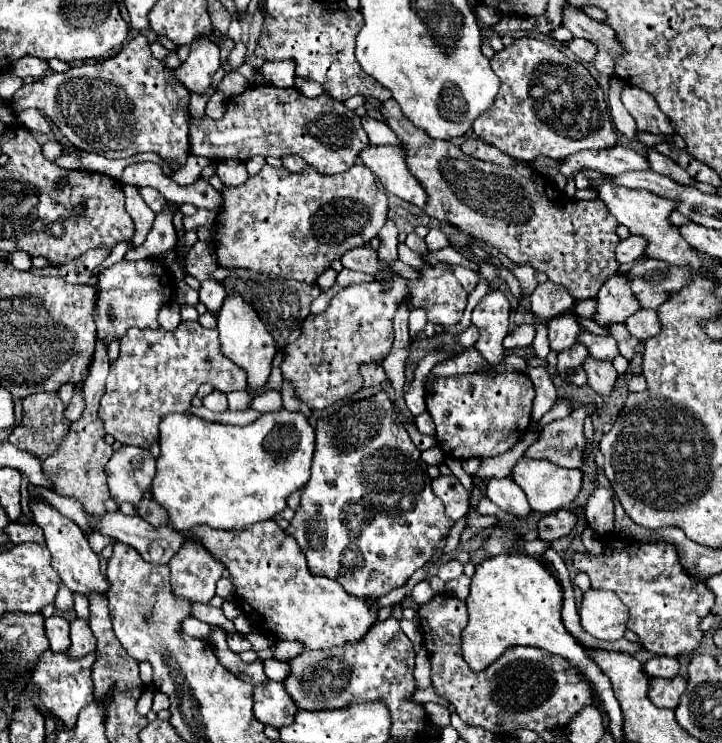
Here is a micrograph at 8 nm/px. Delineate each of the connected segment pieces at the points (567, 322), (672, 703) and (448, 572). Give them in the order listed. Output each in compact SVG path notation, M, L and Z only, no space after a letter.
M570 311L564 313L548 323L548 339L550 339L550 349L554 351L564 351L572 347L578 339L578 335L584 333L584 325L580 323L580 315Z
M680 675L674 677L674 679L652 677L652 679L650 679L648 697L650 697L650 701L652 701L654 705L658 705L658 707L676 709L684 691L686 691L686 679L680 677Z
M450 559L438 567L438 577L442 581L452 581L452 579L458 579L460 575L462 575L462 563L456 559Z

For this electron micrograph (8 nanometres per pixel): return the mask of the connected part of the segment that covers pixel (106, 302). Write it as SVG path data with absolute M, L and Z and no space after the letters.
M144 259L144 261L126 261L102 269L96 275L96 307L94 307L94 323L96 323L96 339L104 345L112 341L120 341L122 335L130 327L138 329L158 329L158 311L166 301L170 301L174 293L174 279L168 267L160 259Z

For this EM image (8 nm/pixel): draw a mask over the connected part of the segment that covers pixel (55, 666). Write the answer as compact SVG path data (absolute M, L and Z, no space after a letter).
M48 649L38 657L38 663L32 671L32 681L40 691L42 705L50 715L60 717L66 727L74 727L78 711L94 701L94 687L90 679L92 663L94 663L94 653L80 659L68 659L66 653L52 653Z

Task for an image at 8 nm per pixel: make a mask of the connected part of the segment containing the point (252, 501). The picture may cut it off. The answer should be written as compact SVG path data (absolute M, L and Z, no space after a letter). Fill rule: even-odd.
M284 407L262 413L254 423L244 427L206 421L190 413L172 413L160 423L158 445L160 457L150 491L168 511L170 525L174 529L188 531L196 525L210 525L214 529L244 529L258 521L272 519L272 515L286 507L290 493L306 487L314 453L314 429L300 411L286 411Z

